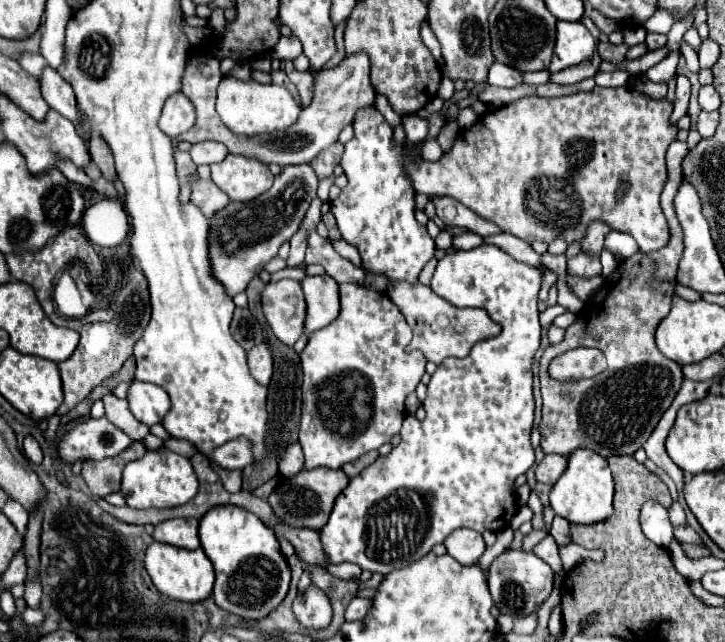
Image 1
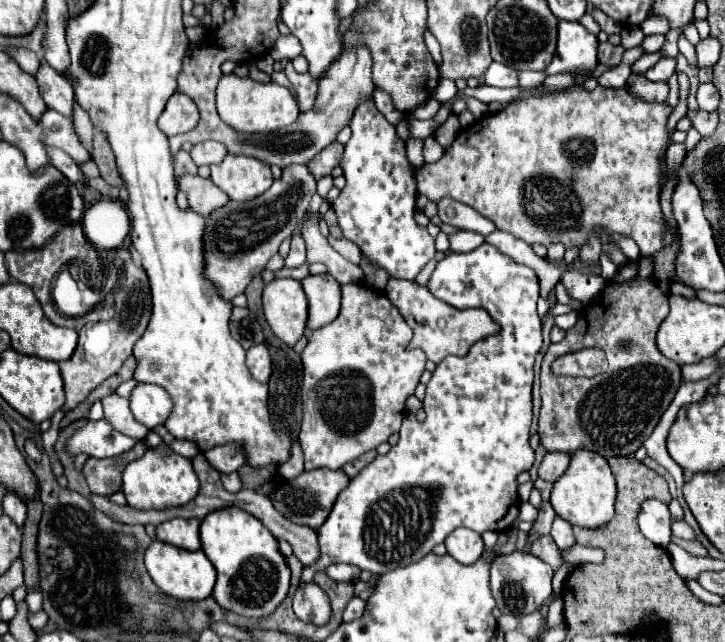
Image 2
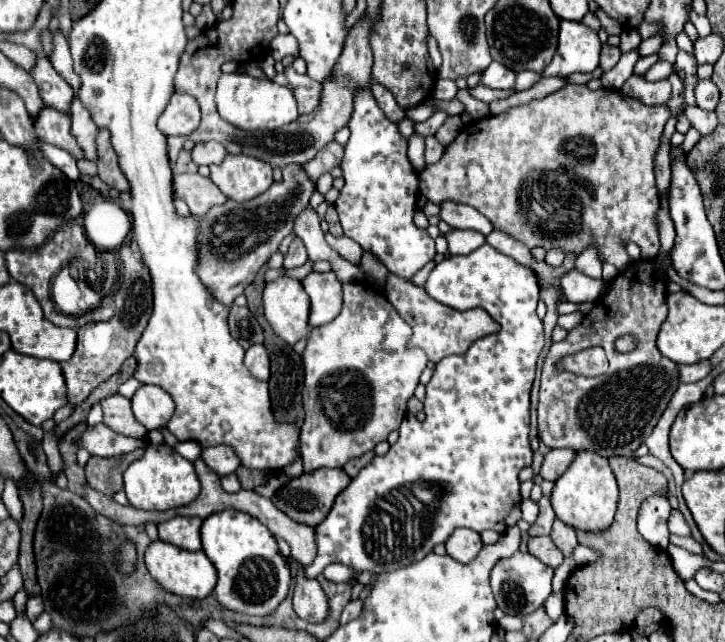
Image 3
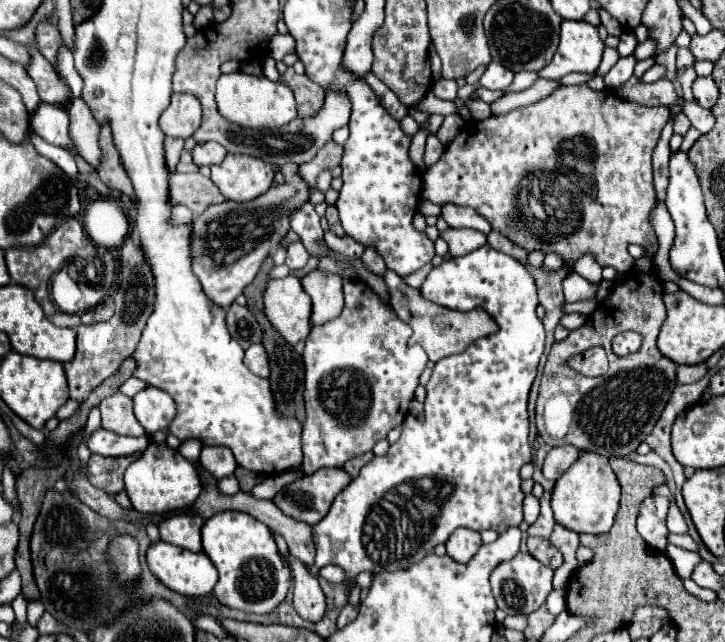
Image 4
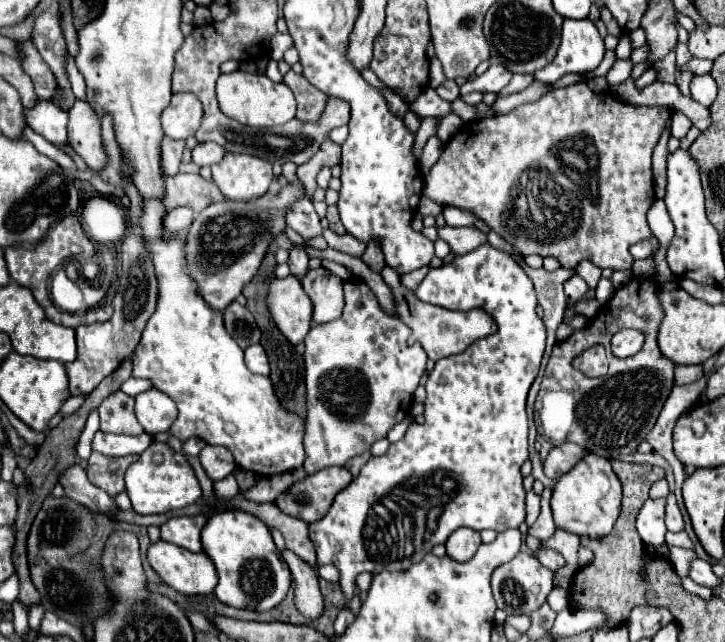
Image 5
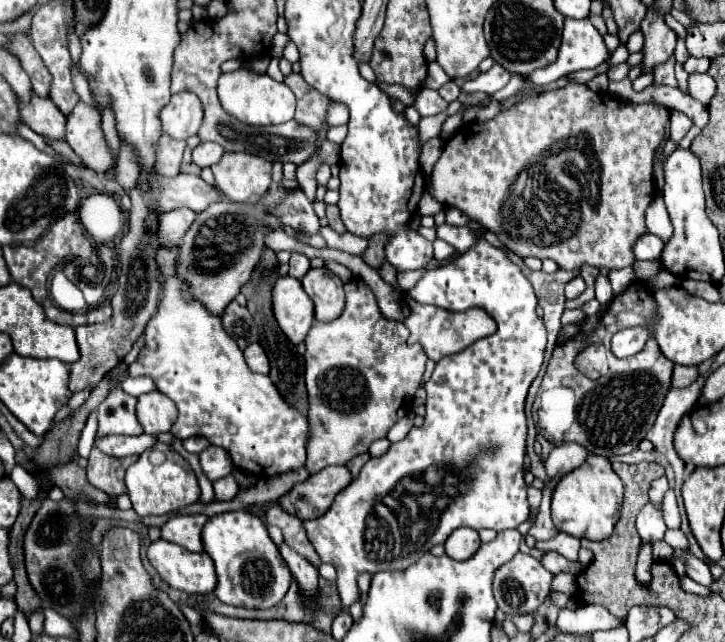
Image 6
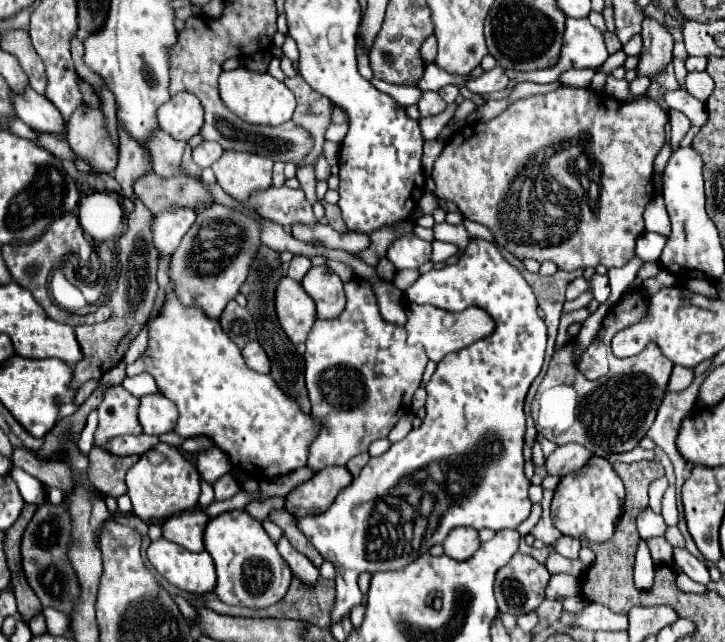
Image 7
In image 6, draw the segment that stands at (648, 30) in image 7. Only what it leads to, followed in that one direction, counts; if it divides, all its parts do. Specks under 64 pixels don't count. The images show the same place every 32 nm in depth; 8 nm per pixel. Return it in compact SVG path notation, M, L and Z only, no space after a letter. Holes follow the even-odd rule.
M648 12L642 20L642 34L644 34L644 60L642 60L642 74L654 72L658 64L664 64L676 46L674 30L658 18L654 12Z

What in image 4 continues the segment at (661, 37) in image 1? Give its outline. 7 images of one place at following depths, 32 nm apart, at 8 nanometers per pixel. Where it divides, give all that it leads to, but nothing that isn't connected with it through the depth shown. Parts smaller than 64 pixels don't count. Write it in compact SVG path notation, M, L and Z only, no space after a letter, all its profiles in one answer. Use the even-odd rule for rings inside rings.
M647 39L645 42L639 44L636 47L634 55L637 61L640 61L650 56L653 56L655 54L655 50L656 50L656 42L654 42L654 40Z

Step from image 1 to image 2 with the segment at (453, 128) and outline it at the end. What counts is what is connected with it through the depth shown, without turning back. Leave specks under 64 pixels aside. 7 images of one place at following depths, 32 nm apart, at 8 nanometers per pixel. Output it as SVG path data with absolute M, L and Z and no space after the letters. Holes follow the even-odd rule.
M451 114L449 117L436 131L435 138L438 143L447 149L451 146L453 141L456 139L462 127L459 123L457 115Z

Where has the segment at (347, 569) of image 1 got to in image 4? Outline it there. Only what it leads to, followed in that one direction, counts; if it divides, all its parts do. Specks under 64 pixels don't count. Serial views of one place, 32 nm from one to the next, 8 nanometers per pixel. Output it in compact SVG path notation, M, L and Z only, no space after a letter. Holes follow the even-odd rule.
M332 564L320 568L320 576L326 578L328 582L342 582L342 580L344 580L344 574L340 572L340 568L336 568L336 566L332 566Z

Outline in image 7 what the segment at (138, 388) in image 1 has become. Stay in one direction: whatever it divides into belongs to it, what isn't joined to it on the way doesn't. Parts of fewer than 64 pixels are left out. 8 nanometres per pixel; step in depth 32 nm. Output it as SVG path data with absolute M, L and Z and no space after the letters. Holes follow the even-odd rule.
M152 394L140 398L138 418L144 428L144 434L160 436L174 430L178 422L178 408L164 394Z

